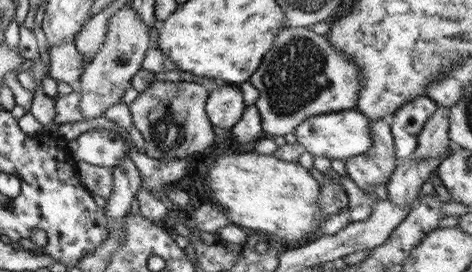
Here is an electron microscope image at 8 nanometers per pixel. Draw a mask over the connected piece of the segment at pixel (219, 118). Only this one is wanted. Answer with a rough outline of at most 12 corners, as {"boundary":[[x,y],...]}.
{"boundary":[[224,83],[208,94],[208,121],[231,128],[244,108],[240,89]]}

